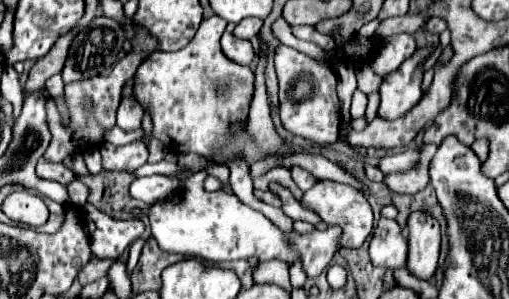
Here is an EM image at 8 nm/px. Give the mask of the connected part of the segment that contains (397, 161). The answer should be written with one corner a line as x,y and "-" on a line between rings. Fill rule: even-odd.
407,148
405,152
401,152
401,154
395,154
395,156
385,156
385,158
381,158
381,162
379,162
379,166
377,168
389,168
389,174
391,172
405,172
405,170
409,170
415,162
417,162
417,158
419,158
419,150
415,148

